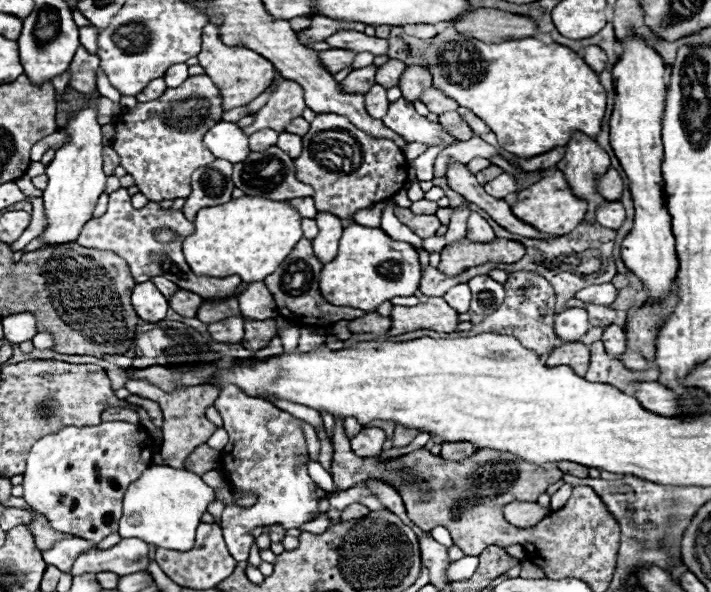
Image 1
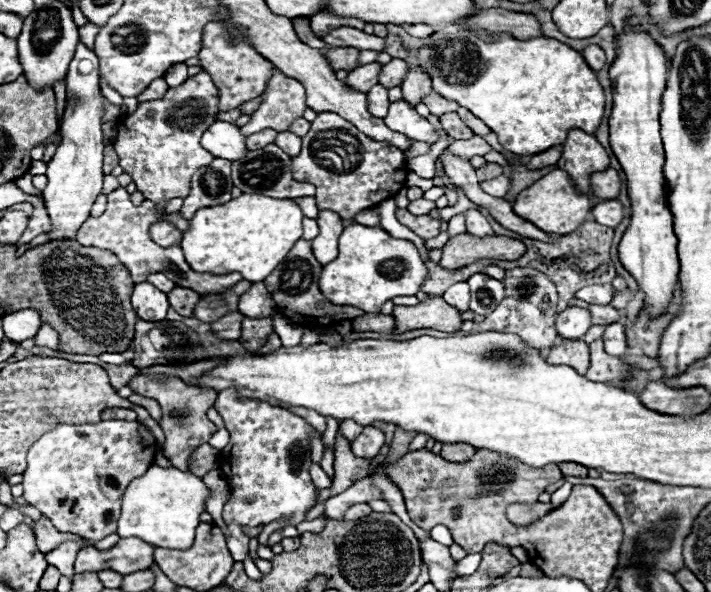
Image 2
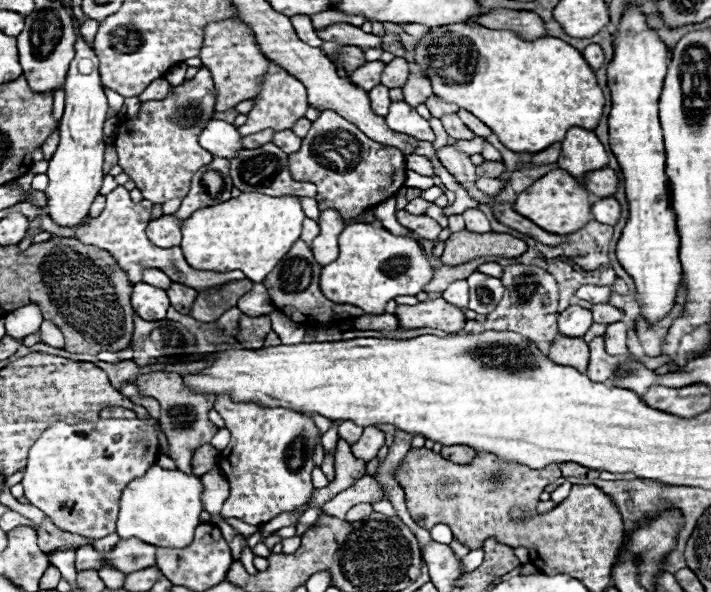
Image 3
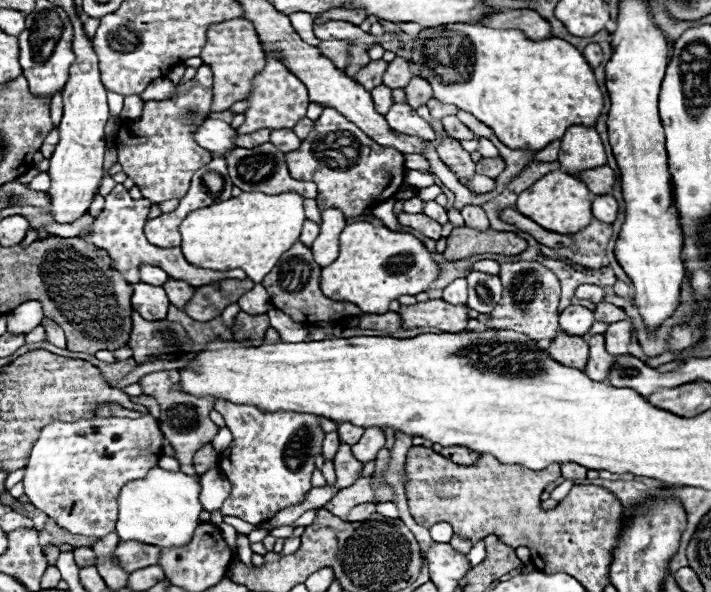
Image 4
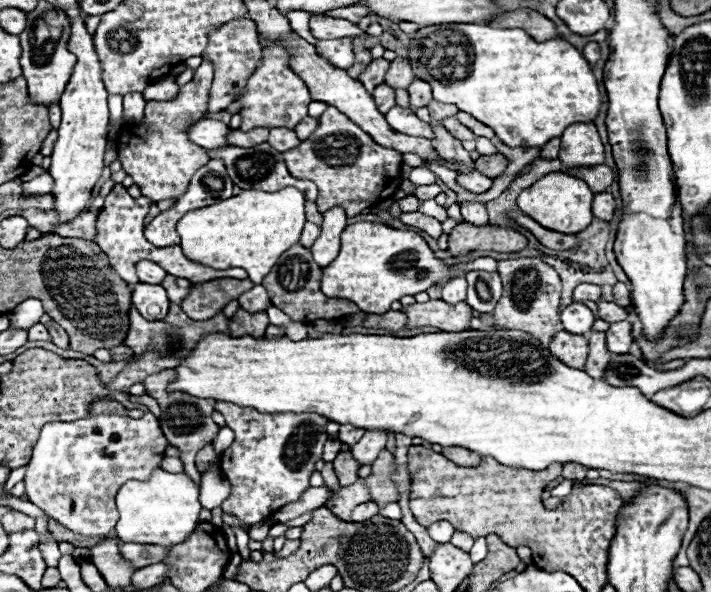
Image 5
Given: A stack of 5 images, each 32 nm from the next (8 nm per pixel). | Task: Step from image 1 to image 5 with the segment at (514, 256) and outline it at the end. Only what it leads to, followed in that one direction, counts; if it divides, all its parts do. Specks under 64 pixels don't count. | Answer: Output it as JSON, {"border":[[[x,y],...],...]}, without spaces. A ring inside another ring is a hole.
{"border":[[[458,224],[448,236],[448,252],[452,256],[466,254],[472,250],[496,250],[496,252],[518,252],[528,244],[526,236],[514,228],[498,228],[492,224],[474,226]]]}

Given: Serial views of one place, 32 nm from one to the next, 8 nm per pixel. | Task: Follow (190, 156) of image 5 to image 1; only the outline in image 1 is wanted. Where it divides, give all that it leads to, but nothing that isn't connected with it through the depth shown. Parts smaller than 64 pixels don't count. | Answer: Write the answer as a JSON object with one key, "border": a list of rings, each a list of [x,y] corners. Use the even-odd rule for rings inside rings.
{"border":[[[206,74],[190,76],[182,86],[168,88],[160,100],[138,102],[134,110],[116,118],[116,136],[112,148],[120,154],[120,166],[134,178],[138,190],[152,202],[186,198],[190,176],[196,168],[216,160],[202,144],[202,136],[222,118],[220,90]],[[198,98],[206,104],[176,104]]]}

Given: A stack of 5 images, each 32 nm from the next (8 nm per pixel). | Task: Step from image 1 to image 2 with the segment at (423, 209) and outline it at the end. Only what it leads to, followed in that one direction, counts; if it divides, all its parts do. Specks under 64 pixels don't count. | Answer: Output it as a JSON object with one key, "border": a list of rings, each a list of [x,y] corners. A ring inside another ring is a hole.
{"border":[[[424,198],[412,200],[412,202],[408,204],[408,210],[410,210],[412,214],[416,214],[416,216],[420,216],[420,214],[428,214],[432,208],[436,208],[436,204],[430,202],[430,200],[424,200]]]}

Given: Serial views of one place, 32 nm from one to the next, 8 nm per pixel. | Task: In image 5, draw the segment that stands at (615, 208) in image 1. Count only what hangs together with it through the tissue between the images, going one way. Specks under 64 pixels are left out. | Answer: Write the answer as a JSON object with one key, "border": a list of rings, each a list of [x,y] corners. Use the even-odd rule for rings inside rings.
{"border":[[[598,192],[594,194],[594,204],[592,204],[592,212],[596,218],[602,218],[602,220],[610,220],[614,216],[614,198],[612,194],[608,192]]]}

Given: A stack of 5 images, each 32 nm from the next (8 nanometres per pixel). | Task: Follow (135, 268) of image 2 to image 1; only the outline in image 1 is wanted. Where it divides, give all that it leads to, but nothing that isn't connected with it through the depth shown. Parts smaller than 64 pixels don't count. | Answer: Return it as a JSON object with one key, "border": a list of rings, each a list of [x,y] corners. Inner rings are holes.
{"border":[[[120,188],[120,190],[110,194],[106,214],[100,216],[100,218],[88,220],[84,224],[84,228],[80,230],[80,236],[78,236],[76,242],[84,248],[98,248],[98,250],[116,252],[128,264],[132,278],[136,282],[146,282],[152,276],[166,276],[178,288],[196,292],[202,298],[224,298],[224,296],[230,296],[232,292],[236,292],[238,284],[242,282],[240,276],[226,276],[226,278],[198,276],[188,268],[184,254],[182,254],[182,240],[184,240],[186,234],[190,234],[190,230],[192,230],[192,222],[186,220],[180,210],[164,210],[156,202],[148,202],[144,208],[136,210],[130,204],[130,194],[126,192],[126,188]],[[160,226],[168,226],[168,228],[176,230],[178,238],[170,244],[156,242],[152,232],[154,232],[154,228],[160,228]]]}

